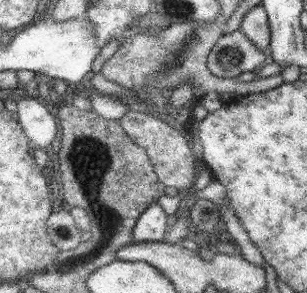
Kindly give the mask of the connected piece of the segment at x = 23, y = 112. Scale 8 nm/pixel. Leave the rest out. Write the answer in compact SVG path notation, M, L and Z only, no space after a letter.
M23 97L16 100L16 112L24 133L29 136L29 139L33 142L34 146L43 148L51 143L55 143L55 139L59 138L59 129L56 116L51 115L48 109L39 103L36 99Z

